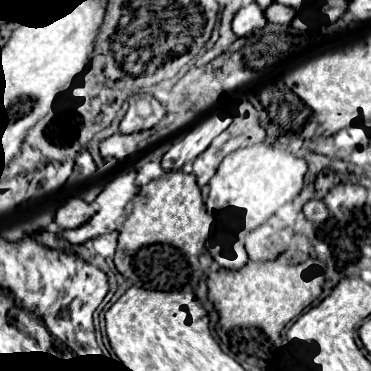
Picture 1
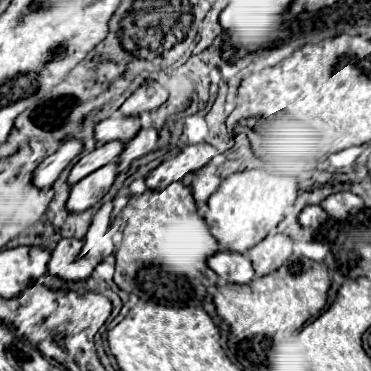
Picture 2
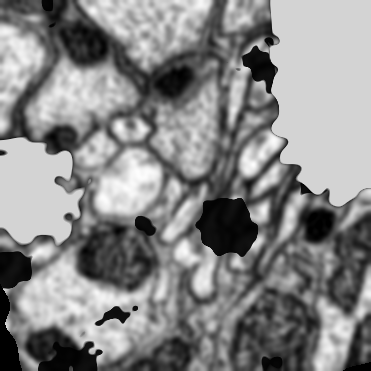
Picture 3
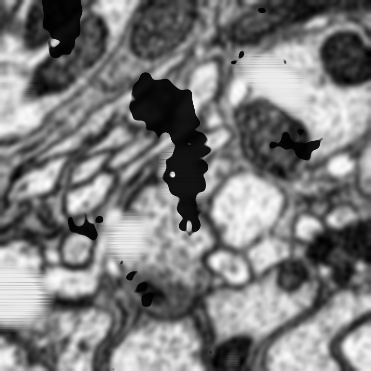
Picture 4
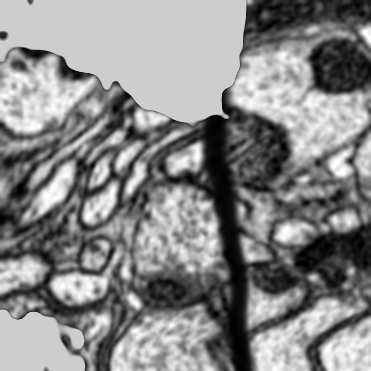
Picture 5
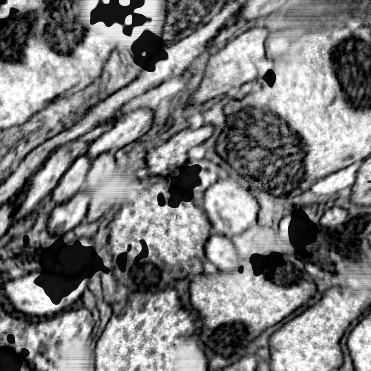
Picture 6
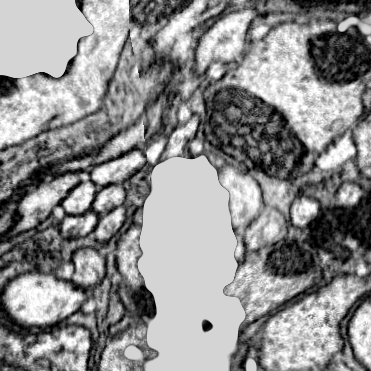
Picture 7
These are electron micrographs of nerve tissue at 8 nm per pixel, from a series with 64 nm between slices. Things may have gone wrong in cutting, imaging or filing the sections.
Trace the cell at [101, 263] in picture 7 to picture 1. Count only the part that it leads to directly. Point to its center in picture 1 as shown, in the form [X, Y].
[74, 214]

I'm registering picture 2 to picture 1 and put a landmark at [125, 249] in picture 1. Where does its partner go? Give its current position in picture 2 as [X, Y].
[123, 267]

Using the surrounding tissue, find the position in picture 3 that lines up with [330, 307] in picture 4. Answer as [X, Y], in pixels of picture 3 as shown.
[5, 116]

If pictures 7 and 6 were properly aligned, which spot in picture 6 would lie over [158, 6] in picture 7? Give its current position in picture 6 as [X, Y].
[173, 24]

